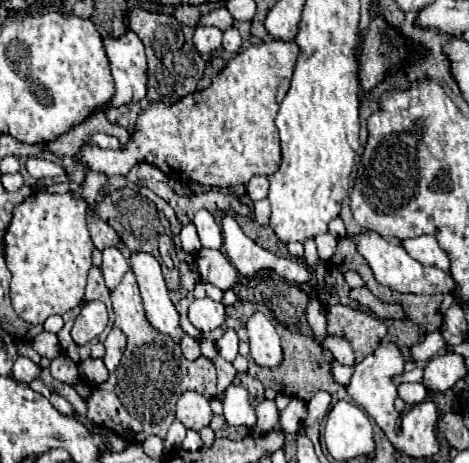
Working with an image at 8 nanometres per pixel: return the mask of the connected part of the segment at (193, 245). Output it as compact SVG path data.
M193 223L185 225L179 233L179 239L181 239L181 247L183 251L187 253L197 253L201 249L201 243L199 243L199 237L197 237L197 229Z

